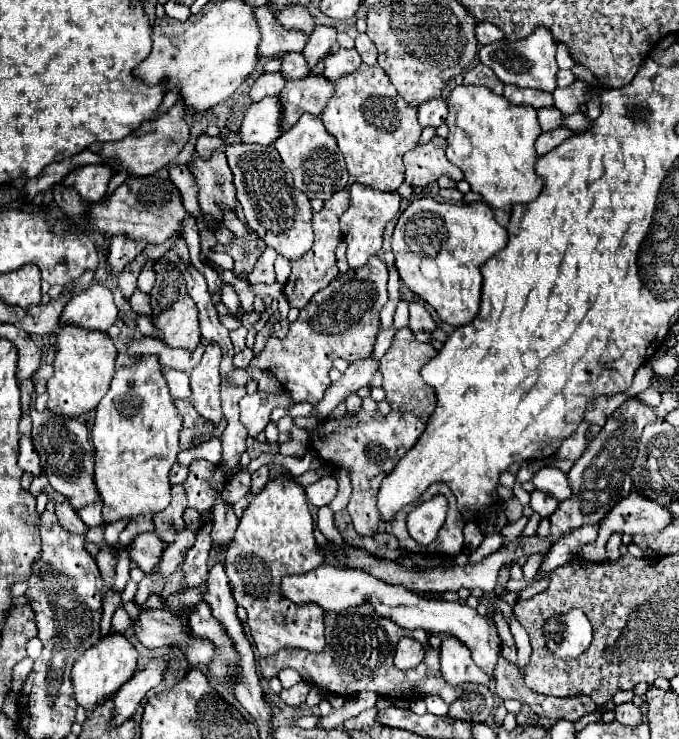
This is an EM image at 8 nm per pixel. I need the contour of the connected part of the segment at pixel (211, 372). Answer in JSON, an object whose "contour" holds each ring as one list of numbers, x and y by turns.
{"contour":[[208,344,202,356,202,362,190,372,190,390,192,406,204,416,210,424,220,426,222,408,220,408,220,366,222,350,218,344]]}

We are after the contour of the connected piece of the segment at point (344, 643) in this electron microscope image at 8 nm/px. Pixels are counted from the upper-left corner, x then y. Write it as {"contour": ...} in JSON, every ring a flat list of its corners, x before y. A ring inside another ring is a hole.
{"contour":[[364,602,364,606,356,610,356,614,354,614,356,618,338,618,338,616,328,618,328,616,330,616,330,612,324,612,326,648,322,654,310,654,300,648,292,648,286,652,284,658,282,658,282,654,278,654,274,658,260,660,258,666,260,666,262,676,266,680,270,680,272,676,278,674,278,670,294,668,300,672,304,682,314,684,314,686,318,686,326,692,338,694,338,696,352,696,356,692,370,690,378,696,386,696,386,698,416,700,416,698,424,698,428,694,438,694,438,696,442,696,442,700,446,704,452,704,462,694,462,686,452,688,452,686,444,684,444,678,440,676,440,652,430,648,428,636,424,630,400,628,392,620,378,616,368,602],[402,636,410,636,424,646,426,658,418,664,418,668,398,670,394,666,392,652,396,650,396,644]]}

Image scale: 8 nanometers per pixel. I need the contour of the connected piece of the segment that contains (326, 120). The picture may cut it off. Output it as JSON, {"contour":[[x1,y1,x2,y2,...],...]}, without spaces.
{"contour":[[360,64,358,70,338,78,320,120,336,138,338,148,346,158,350,184,394,192,404,182,402,156,416,148,422,128,418,124,418,110,404,104,380,66]]}

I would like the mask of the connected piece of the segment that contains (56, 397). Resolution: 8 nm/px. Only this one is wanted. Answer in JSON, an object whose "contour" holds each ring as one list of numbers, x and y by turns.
{"contour":[[64,324,54,334,54,376,48,380,48,408,64,416,80,416,94,410,104,398,114,376,116,346,106,332,86,330,74,324]]}

